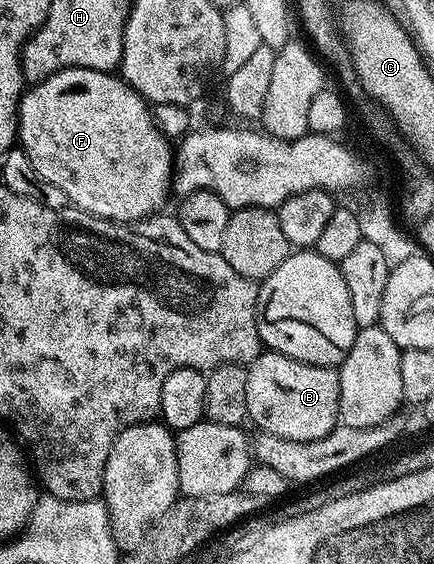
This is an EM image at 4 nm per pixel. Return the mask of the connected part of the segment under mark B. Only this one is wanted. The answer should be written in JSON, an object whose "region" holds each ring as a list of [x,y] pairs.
{"region":[[[260,351],[259,357],[247,368],[245,406],[250,423],[255,423],[259,432],[268,432],[277,438],[289,438],[293,442],[309,442],[313,438],[325,438],[325,434],[332,432],[340,423],[338,371],[297,362],[280,352]]]}

